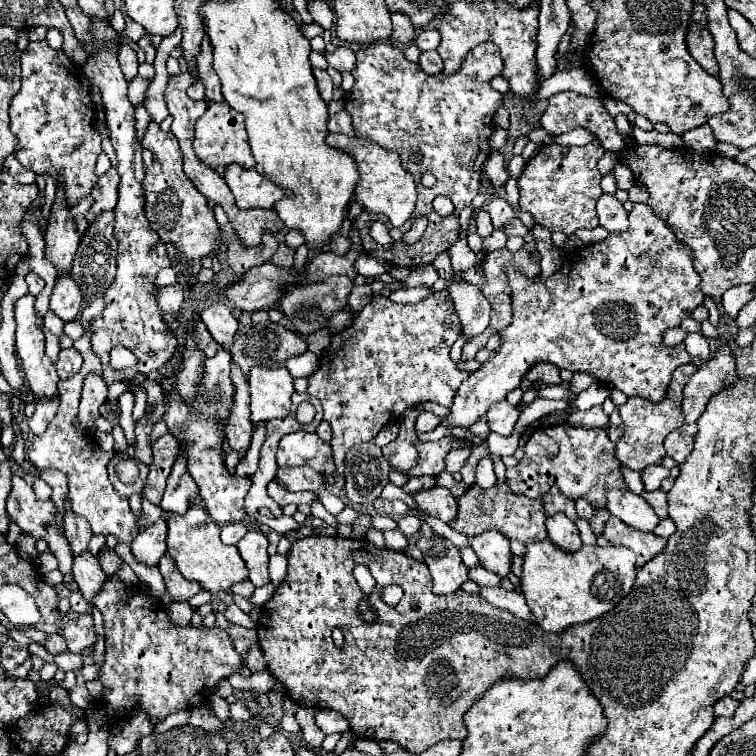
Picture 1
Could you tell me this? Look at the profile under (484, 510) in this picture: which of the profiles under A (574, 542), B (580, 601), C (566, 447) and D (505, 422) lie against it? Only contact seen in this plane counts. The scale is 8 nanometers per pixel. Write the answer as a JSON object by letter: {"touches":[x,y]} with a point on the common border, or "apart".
{"A":{"touches":[545,527]},"B":{"touches":[536,541]},"C":{"touches":[520,493]},"D":"apart"}

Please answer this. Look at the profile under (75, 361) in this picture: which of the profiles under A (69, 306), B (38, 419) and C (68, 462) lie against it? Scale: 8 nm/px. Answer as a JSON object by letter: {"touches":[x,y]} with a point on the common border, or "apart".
{"A":"apart","B":"apart","C":{"touches":[80,367]}}

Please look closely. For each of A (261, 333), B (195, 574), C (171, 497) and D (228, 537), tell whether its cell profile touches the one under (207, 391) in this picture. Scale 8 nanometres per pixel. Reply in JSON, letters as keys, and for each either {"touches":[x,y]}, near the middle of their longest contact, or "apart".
{"A":{"touches":[230,355]},"B":{"touches":[208,513]},"C":{"touches":[191,479]},"D":{"touches":[230,522]}}

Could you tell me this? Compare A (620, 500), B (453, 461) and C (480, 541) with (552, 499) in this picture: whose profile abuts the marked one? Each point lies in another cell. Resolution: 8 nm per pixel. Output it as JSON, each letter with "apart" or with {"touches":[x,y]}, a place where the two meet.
{"A":"apart","B":"apart","C":"apart"}

